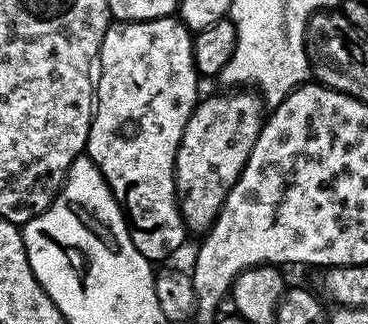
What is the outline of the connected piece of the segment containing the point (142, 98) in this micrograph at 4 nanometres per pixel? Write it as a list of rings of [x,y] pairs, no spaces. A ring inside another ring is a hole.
[[[177,16],[148,19],[147,21],[114,21],[106,29],[96,62],[96,104],[94,118],[90,124],[90,134],[86,140],[85,152],[96,163],[96,167],[104,175],[104,179],[110,190],[113,191],[118,204],[122,206],[128,218],[130,238],[132,243],[136,243],[136,251],[140,251],[140,255],[147,257],[151,263],[162,263],[158,261],[172,256],[185,243],[186,237],[188,238],[186,224],[182,222],[182,216],[178,210],[178,192],[174,186],[174,160],[176,159],[176,151],[180,147],[180,139],[184,135],[184,127],[188,123],[195,105],[200,100],[200,92],[198,93],[200,78],[194,66],[193,42],[191,30],[187,29]]]

